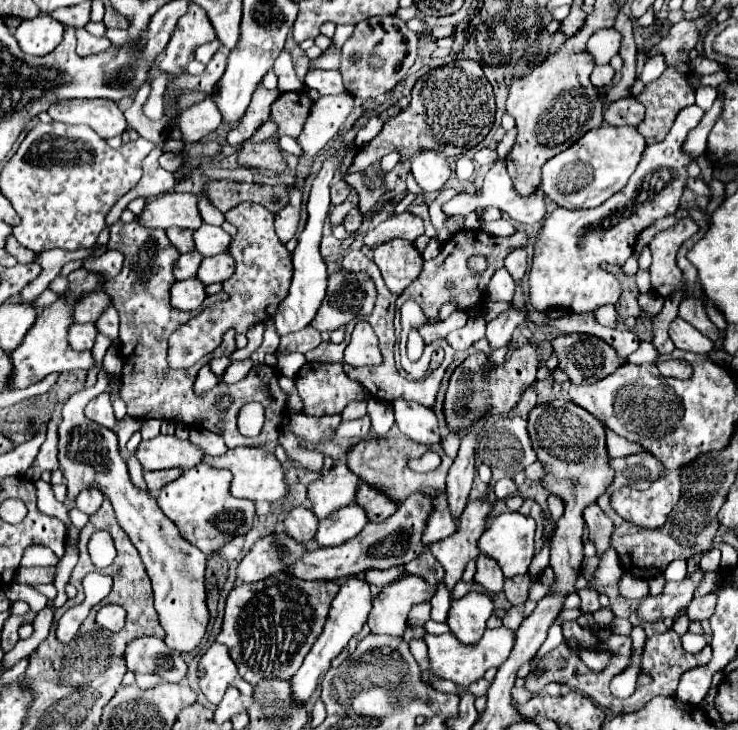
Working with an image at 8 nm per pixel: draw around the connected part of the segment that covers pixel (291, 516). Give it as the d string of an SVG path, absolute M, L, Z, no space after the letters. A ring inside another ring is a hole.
M294 507L290 513L284 517L284 533L290 535L292 539L298 539L298 543L306 543L314 537L318 529L318 519L310 509L304 507Z

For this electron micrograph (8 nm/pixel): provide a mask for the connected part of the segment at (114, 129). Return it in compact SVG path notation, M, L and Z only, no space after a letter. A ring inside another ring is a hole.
M70 99L54 103L48 109L50 117L68 125L88 125L102 139L122 135L126 129L124 113L110 99Z

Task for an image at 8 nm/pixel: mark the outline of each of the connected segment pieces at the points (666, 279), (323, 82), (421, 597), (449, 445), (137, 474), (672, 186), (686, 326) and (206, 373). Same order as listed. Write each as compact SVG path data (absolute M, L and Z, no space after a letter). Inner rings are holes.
M686 217L680 219L674 227L660 231L652 241L650 241L650 251L652 251L652 265L650 265L650 283L652 289L662 295L670 297L678 289L684 287L682 273L676 265L676 253L678 247L690 239L698 231L698 225Z
M310 71L304 77L304 83L306 83L306 87L316 89L320 95L348 93L342 83L342 75L338 71Z
M406 575L386 585L382 593L372 601L372 611L368 617L370 631L402 637L410 607L414 603L430 601L434 591L436 585L430 585L420 575Z
M450 433L450 435L446 437L446 441L442 443L442 447L444 447L444 451L450 455L450 458L454 460L456 455L458 455L458 447L460 447L460 439L456 437L456 433Z
M134 455L128 459L128 471L130 471L132 485L138 487L138 489L142 489L142 491L148 491L146 483L144 483L144 477L142 477L142 467L140 467L140 463L138 463L138 459Z
M698 105L684 107L668 131L666 139L648 145L626 187L594 209L556 207L544 219L534 241L534 259L528 273L530 305L536 311L560 309L566 313L588 313L600 305L616 303L620 297L618 281L600 267L602 261L626 261L632 255L636 237L656 219L678 209L682 191L688 185L688 165L694 161L684 151L688 133L700 123L704 111Z
M676 317L670 323L670 339L678 349L692 351L692 353L710 353L714 343L706 339L706 335L698 333L690 323L686 323L682 317Z
M204 365L196 377L196 393L204 393L208 389L212 389L220 379L212 373L210 365Z

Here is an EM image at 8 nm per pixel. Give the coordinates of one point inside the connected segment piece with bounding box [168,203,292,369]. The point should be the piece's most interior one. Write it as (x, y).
(260, 283)

